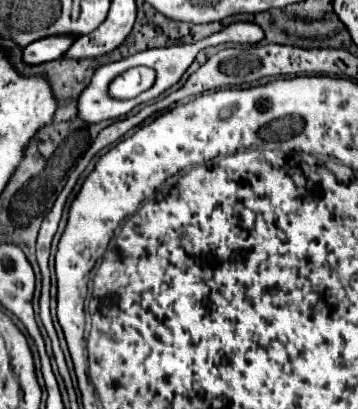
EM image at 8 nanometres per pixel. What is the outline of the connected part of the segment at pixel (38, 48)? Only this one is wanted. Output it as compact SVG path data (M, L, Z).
M68 34L68 36L48 36L42 40L36 40L24 48L24 62L28 64L44 64L54 58L62 58L66 50L74 44L78 36Z

